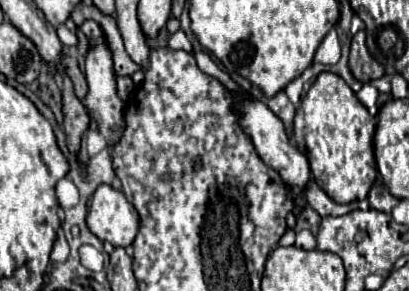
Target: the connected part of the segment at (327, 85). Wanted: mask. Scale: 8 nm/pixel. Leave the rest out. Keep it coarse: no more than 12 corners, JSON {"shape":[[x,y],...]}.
{"shape":[[338,74],[302,98],[294,140],[338,204],[376,180],[376,118]]}

